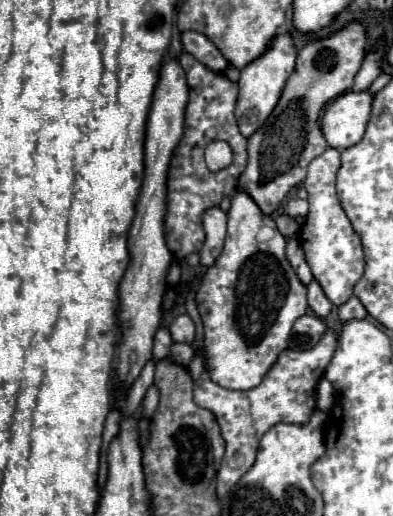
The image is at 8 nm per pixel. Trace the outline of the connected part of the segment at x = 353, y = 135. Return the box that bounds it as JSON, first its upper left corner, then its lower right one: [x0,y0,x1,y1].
[322,91,374,149]

